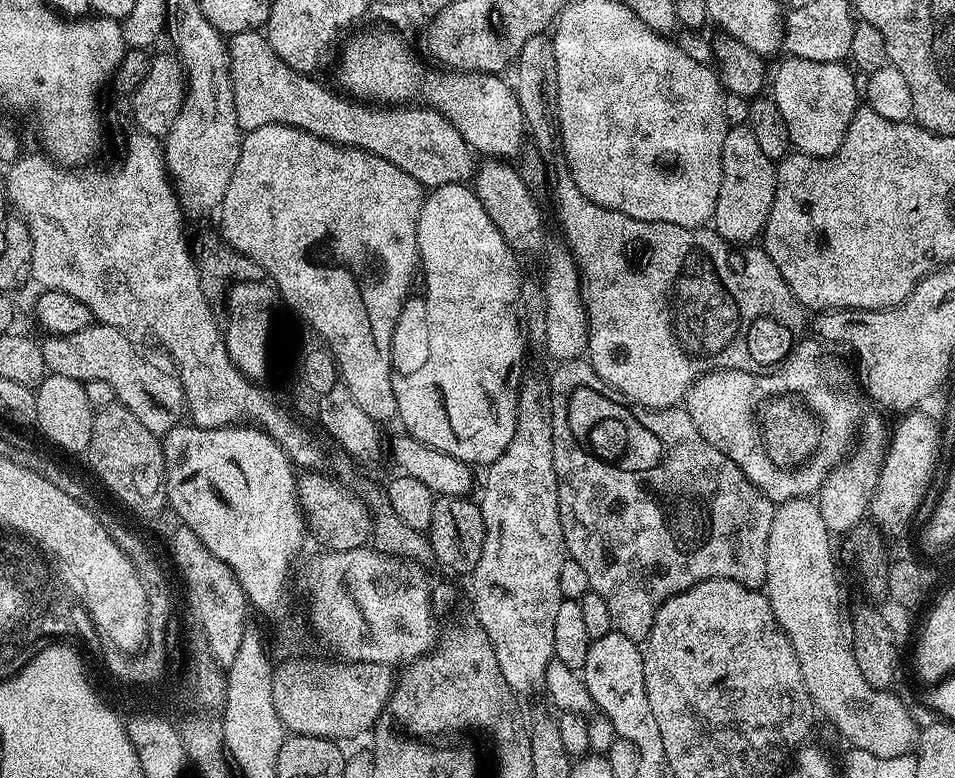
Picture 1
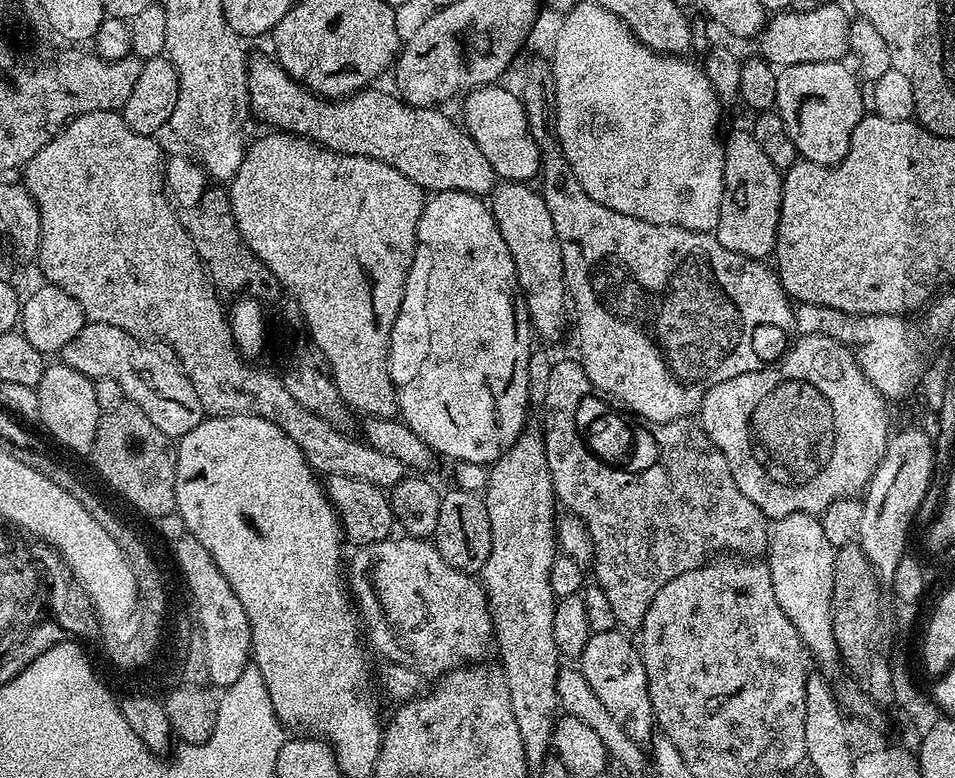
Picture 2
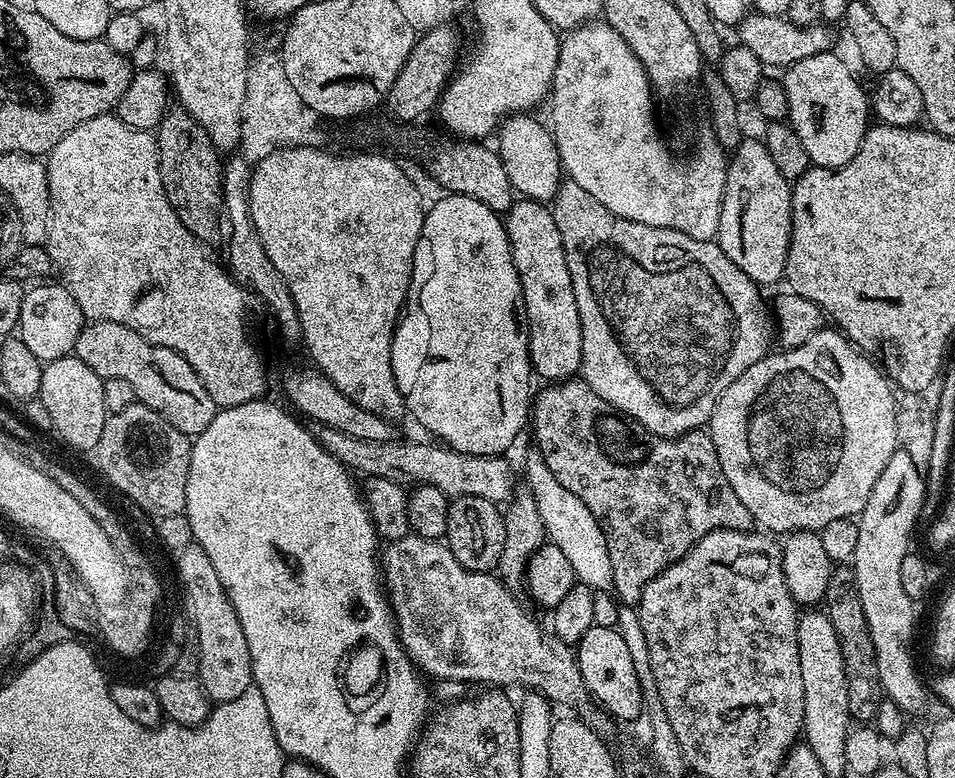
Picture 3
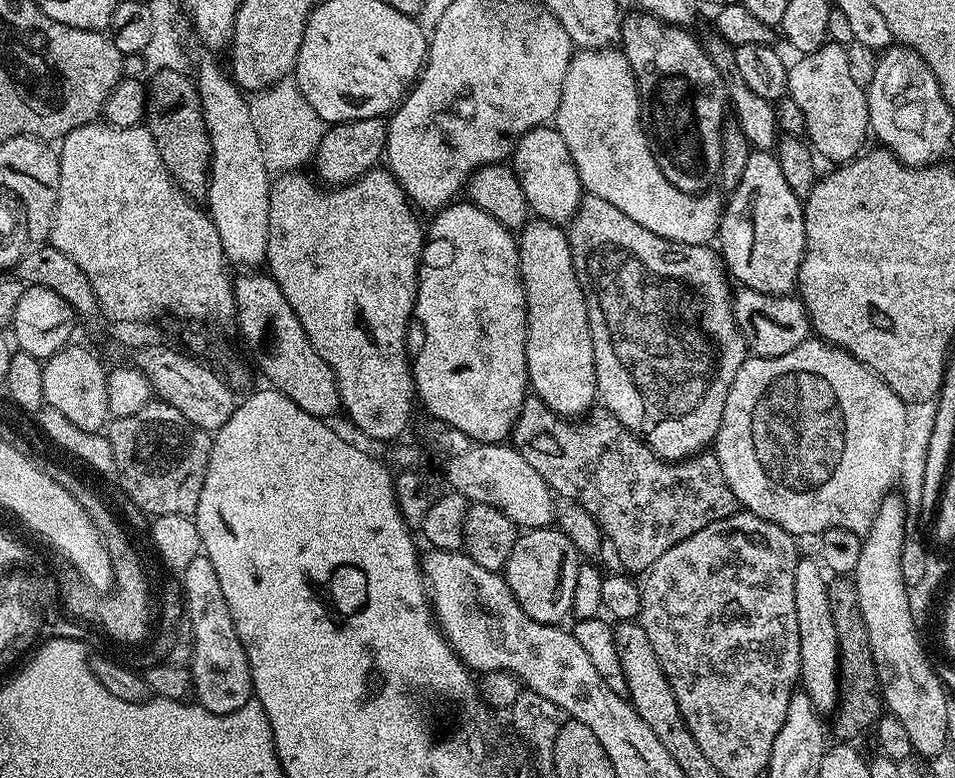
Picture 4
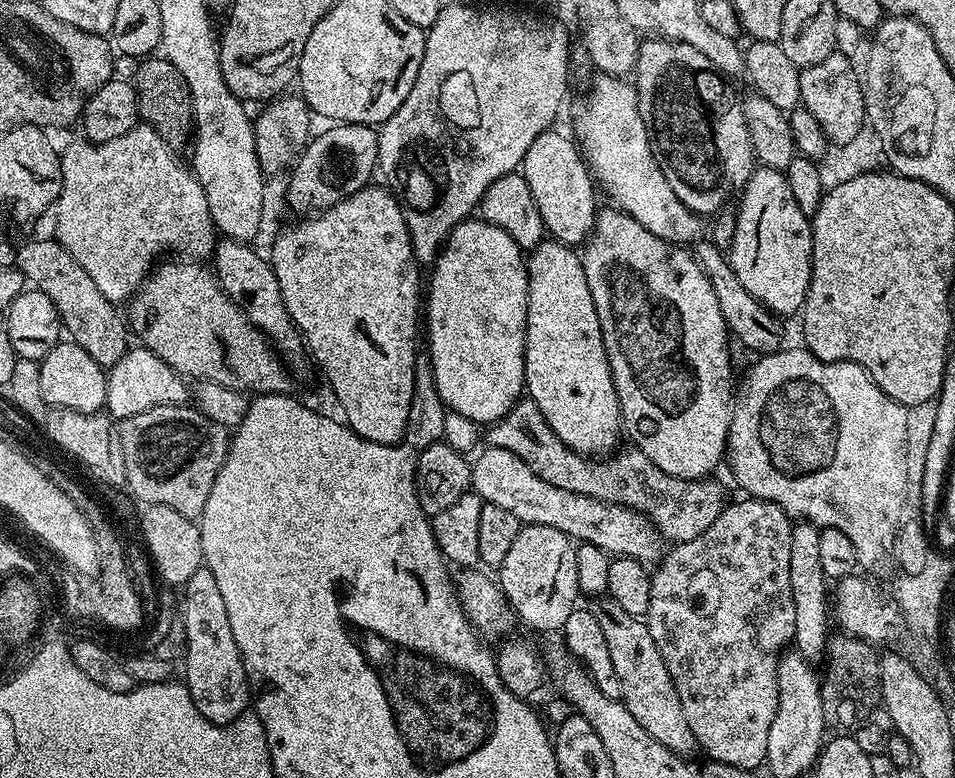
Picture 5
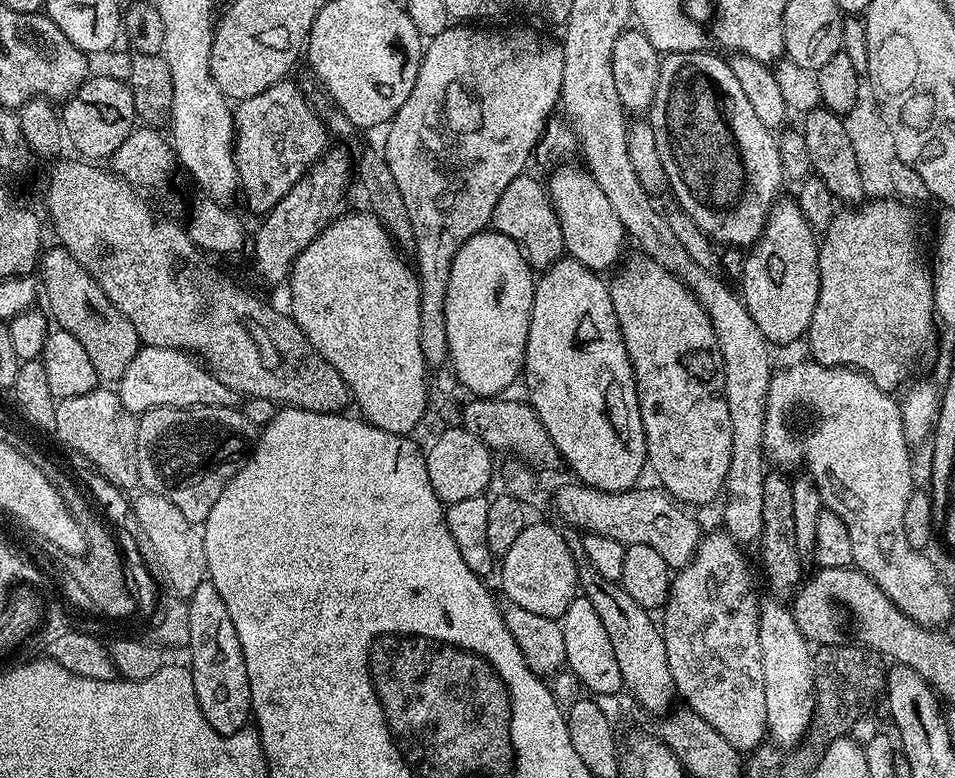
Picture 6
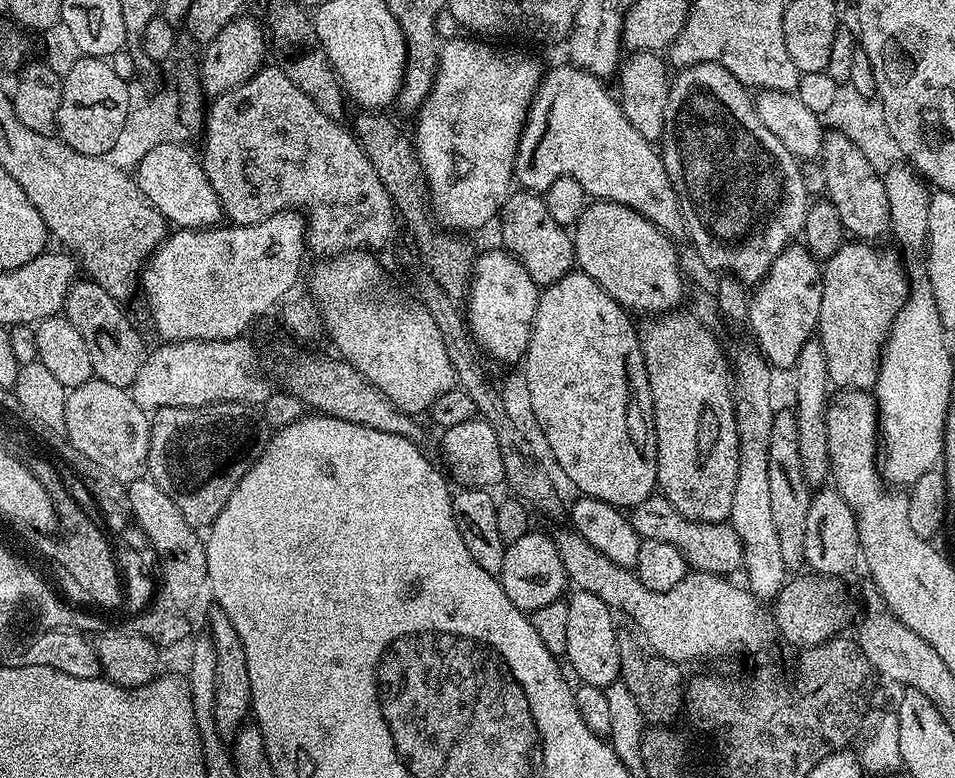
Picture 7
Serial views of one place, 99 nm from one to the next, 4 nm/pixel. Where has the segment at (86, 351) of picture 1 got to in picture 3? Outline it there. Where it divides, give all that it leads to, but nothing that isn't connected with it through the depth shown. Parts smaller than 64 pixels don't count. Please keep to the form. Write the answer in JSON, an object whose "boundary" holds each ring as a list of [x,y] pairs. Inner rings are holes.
{"boundary":[[[93,320],[85,323],[78,334],[74,354],[82,358],[82,362],[86,362],[90,370],[94,370],[94,374],[105,380],[122,378],[125,382],[130,382],[139,403],[162,414],[162,418],[166,418],[170,426],[182,430],[182,434],[190,438],[200,436],[216,416],[218,409],[214,398],[206,394],[202,378],[194,374],[194,366],[190,366],[190,362],[186,362],[182,354],[151,344],[149,340],[118,322]]]}

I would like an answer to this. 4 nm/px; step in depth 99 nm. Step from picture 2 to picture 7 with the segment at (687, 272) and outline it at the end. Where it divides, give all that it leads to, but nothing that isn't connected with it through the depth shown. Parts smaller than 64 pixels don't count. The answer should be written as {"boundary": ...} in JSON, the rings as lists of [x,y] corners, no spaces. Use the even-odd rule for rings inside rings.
{"boundary":[[[664,314],[659,318],[652,318],[645,328],[639,329],[642,358],[646,362],[646,378],[650,382],[650,398],[652,399],[652,413],[654,414],[654,430],[656,431],[656,482],[659,491],[674,505],[682,515],[699,524],[722,524],[732,515],[734,502],[734,486],[738,482],[738,462],[740,461],[740,439],[736,429],[736,405],[734,403],[734,388],[730,383],[730,360],[724,357],[718,341],[712,337],[713,333],[705,328],[695,315],[678,316],[680,314]]]}

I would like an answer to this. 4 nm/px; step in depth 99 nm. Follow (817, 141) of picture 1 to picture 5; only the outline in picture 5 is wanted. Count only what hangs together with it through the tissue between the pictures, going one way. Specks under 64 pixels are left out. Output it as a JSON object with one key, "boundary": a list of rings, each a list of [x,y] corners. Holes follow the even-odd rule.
{"boundary":[[[832,51],[822,62],[805,67],[800,73],[800,104],[818,118],[818,126],[822,126],[824,135],[836,146],[850,142],[866,128],[864,84],[852,63],[841,52]]]}

